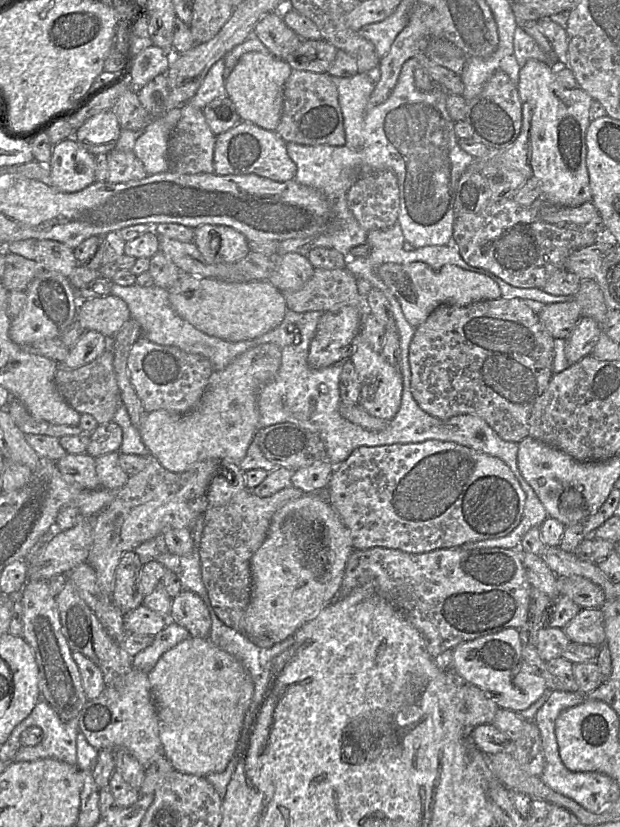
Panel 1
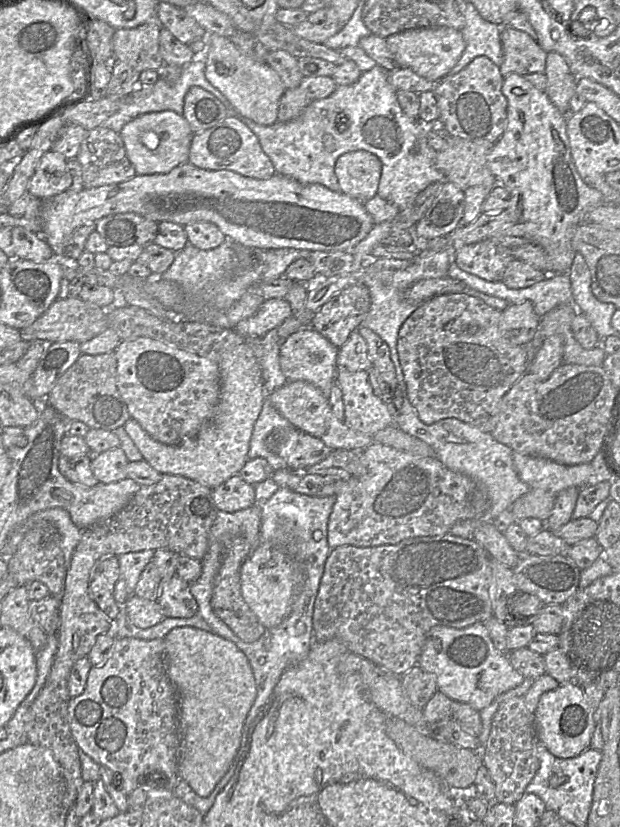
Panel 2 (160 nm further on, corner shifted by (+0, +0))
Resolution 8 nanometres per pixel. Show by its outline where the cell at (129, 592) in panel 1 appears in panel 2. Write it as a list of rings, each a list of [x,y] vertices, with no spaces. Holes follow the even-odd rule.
[[[106,554],[93,565],[88,582],[88,593],[97,606],[110,618],[115,619],[120,605],[114,597],[116,582],[120,579],[118,557]]]

